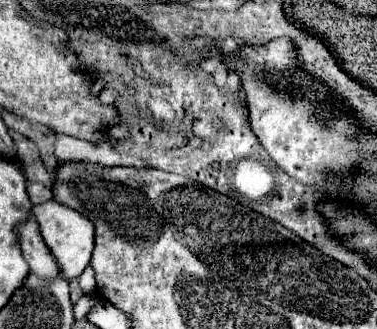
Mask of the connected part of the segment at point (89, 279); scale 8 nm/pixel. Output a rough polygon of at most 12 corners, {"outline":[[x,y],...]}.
{"outline":[[87,267],[79,277],[83,293],[95,289],[95,271]]}

